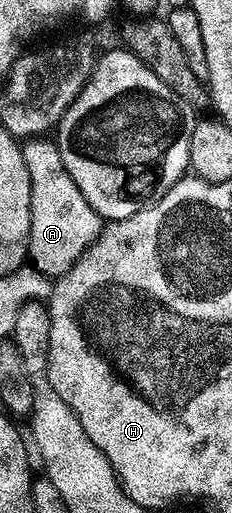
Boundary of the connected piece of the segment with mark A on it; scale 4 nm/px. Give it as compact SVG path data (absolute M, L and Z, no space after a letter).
M28 137L23 140L20 152L30 173L30 233L28 259L44 275L59 277L82 257L84 250L100 236L100 214L82 197L82 189L74 185L74 177L62 161L58 145L48 137Z

